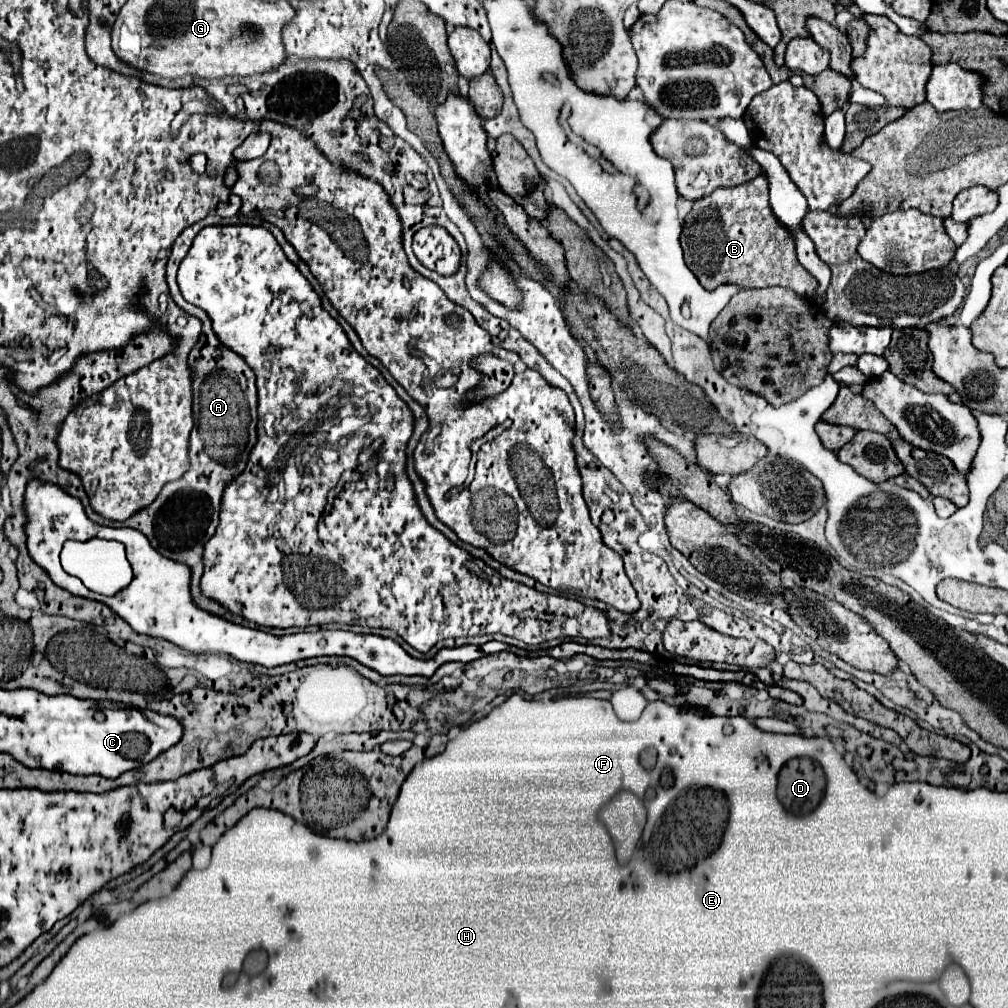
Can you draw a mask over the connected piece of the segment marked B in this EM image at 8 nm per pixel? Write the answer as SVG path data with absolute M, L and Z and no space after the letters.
M759 175L757 179L731 189L715 189L711 195L693 201L691 211L685 217L685 227L681 231L681 247L685 255L687 267L699 279L705 289L715 289L725 283L733 283L737 287L787 287L803 297L813 297L817 287L817 279L801 267L795 255L795 243L791 235L777 223L769 207L769 187L767 177Z

